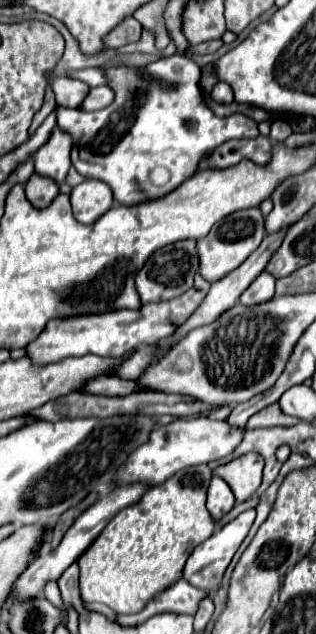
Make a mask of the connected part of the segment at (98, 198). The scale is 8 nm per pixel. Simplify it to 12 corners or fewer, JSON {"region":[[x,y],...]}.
{"region":[[86,179],[70,193],[74,217],[96,223],[114,203],[110,187]]}

